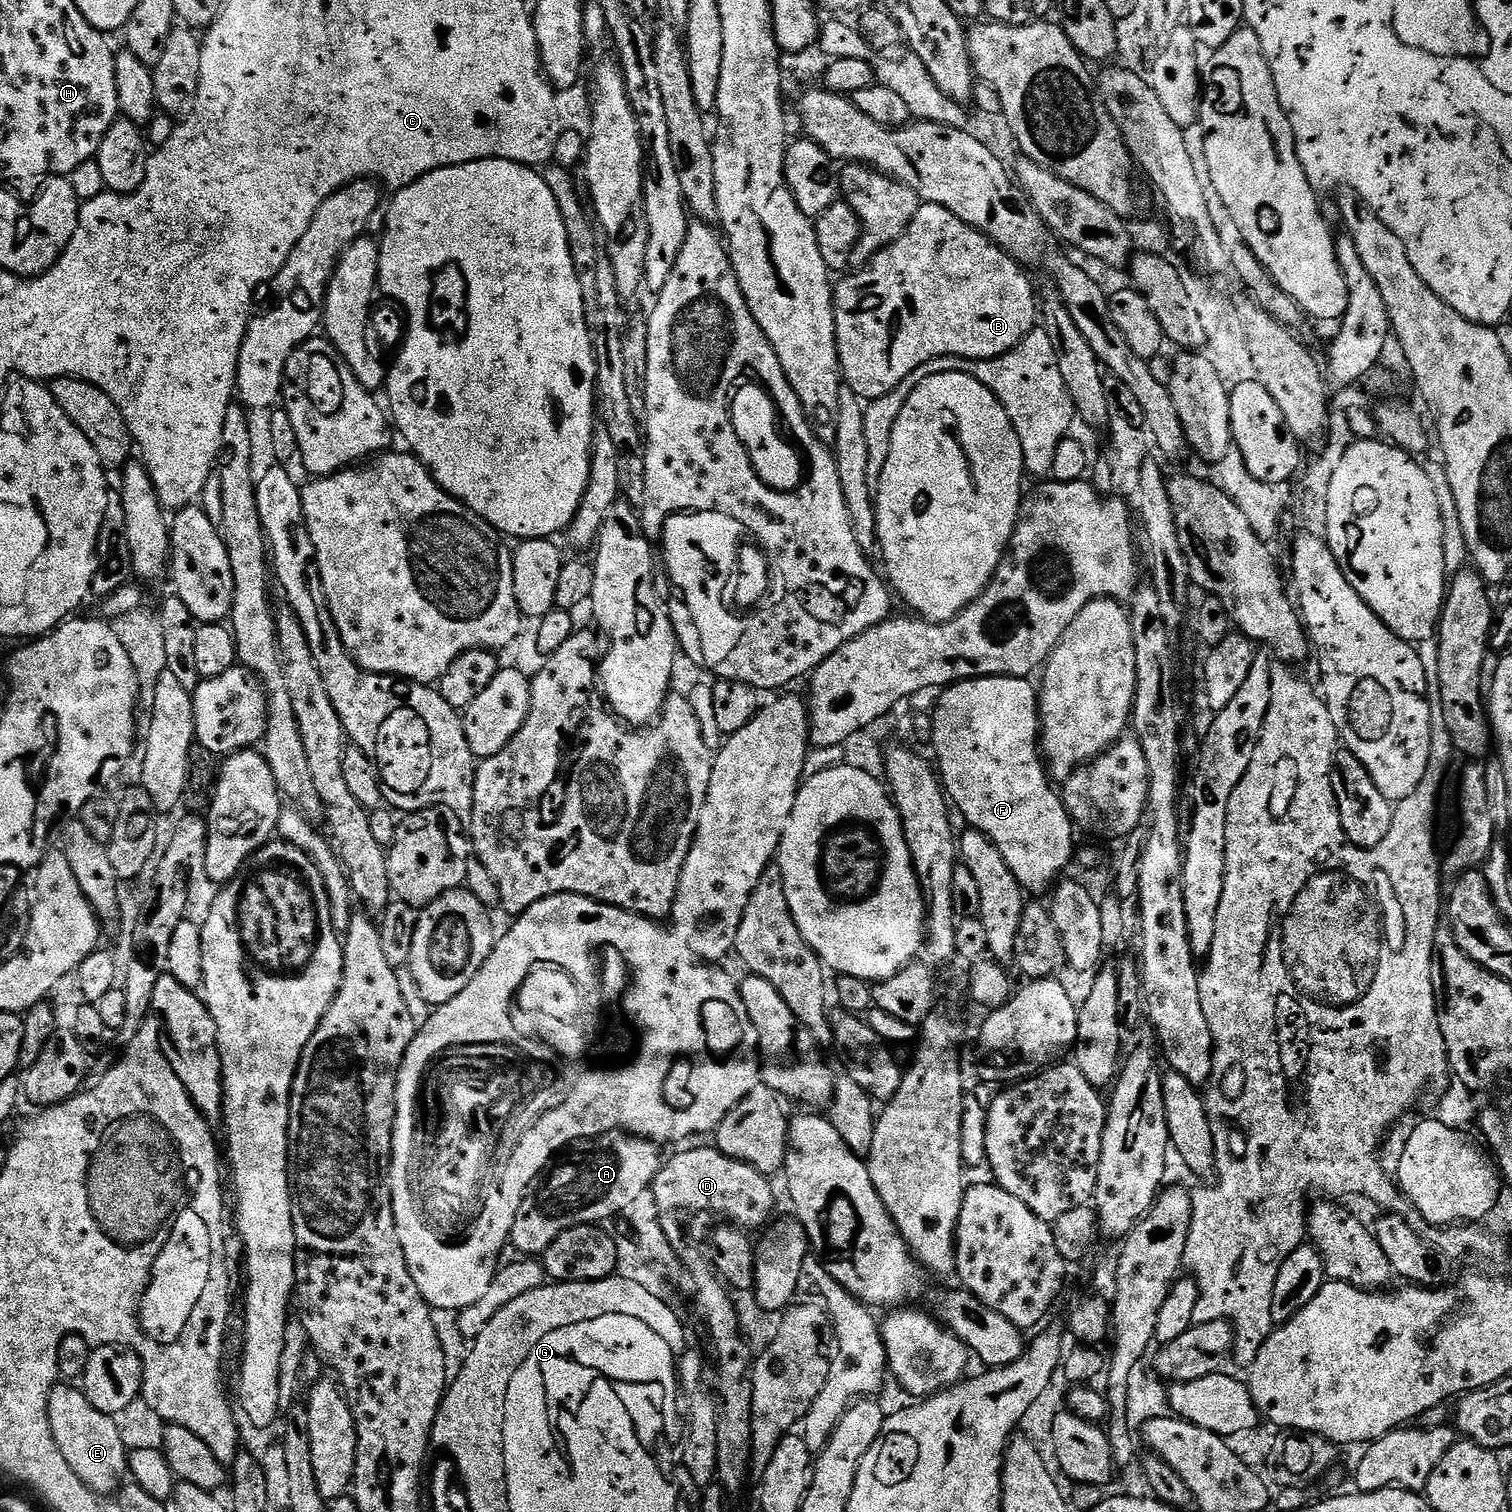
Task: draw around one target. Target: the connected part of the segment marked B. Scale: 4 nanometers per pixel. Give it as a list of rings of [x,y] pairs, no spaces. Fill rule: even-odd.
[[[921,203],[919,210],[916,211],[910,222],[910,226],[893,244],[883,248],[872,261],[856,270],[856,273],[853,271],[851,274],[845,275],[841,279],[845,279],[841,284],[839,281],[835,285],[836,349],[840,355],[840,367],[847,387],[851,388],[860,397],[861,401],[871,402],[890,394],[895,389],[892,384],[898,387],[902,382],[900,376],[906,378],[904,372],[914,374],[914,370],[918,370],[918,366],[922,366],[934,358],[957,356],[958,358],[970,358],[971,360],[989,360],[1014,350],[1014,346],[1018,346],[1018,342],[1022,342],[1022,338],[1030,335],[1032,329],[1037,327],[1038,324],[1038,296],[1037,293],[1036,296],[1032,293],[1032,284],[1023,271],[1027,272],[1003,248],[998,247],[989,236],[979,232],[977,228],[971,228],[969,224],[962,222],[962,218],[958,218],[950,210],[946,210],[937,204]]]

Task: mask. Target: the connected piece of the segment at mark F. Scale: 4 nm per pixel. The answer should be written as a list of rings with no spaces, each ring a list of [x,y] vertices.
[[[978,676],[971,680],[961,680],[955,684],[949,684],[947,688],[939,693],[940,701],[936,704],[936,709],[931,709],[933,718],[934,732],[931,740],[931,747],[936,747],[935,763],[938,765],[938,775],[943,783],[945,793],[954,805],[955,811],[975,831],[981,832],[989,836],[998,846],[998,850],[1002,854],[1002,858],[1006,858],[1006,866],[1010,866],[1010,870],[1014,874],[1014,878],[1018,878],[1018,882],[1029,893],[1044,892],[1053,887],[1061,879],[1060,871],[1073,863],[1074,847],[1072,848],[1072,832],[1074,833],[1074,825],[1071,816],[1068,815],[1067,808],[1059,791],[1056,792],[1051,788],[1050,772],[1046,767],[1045,761],[1042,759],[1042,737],[1040,734],[1040,701],[1038,699],[1038,688],[1032,685],[1033,681],[1028,678],[1018,676]]]

